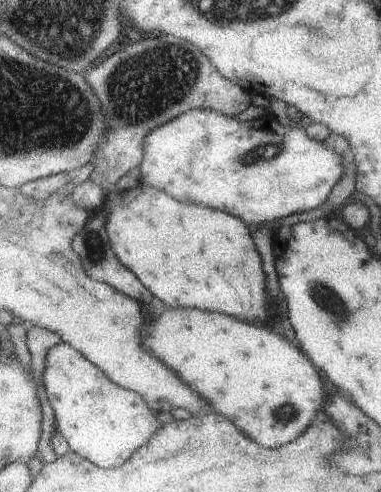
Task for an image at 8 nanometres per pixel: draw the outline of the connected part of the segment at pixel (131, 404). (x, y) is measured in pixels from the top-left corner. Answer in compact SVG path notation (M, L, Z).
M68 343L56 345L48 351L46 370L43 373L43 383L47 391L48 401L54 411L54 430L61 434L74 451L88 457L92 463L100 467L120 467L124 465L144 443L148 443L158 431L160 423L156 415L150 411L148 403L138 395L123 386L116 385L107 374L102 373L94 362L87 359L78 349Z

